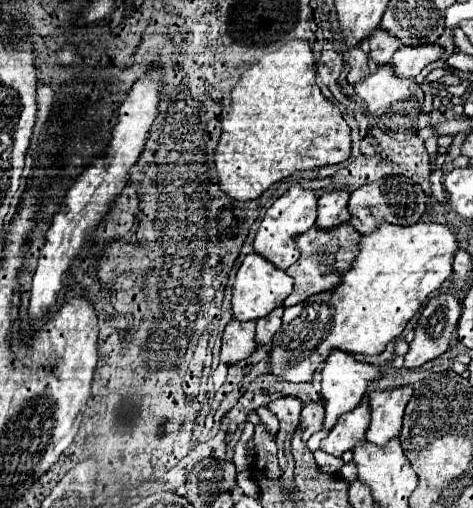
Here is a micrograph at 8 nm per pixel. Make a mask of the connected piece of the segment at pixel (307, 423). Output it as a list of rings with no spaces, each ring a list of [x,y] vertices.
[[[309,401],[303,405],[303,411],[301,411],[303,441],[307,441],[313,433],[317,433],[323,427],[323,419],[325,419],[323,401]]]

